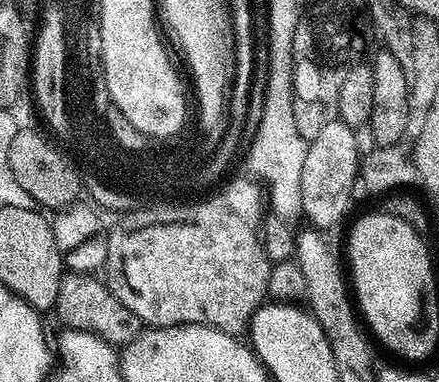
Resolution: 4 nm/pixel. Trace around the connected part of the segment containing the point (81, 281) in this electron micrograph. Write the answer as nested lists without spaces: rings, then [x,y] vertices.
[[[67,272],[61,280],[61,286],[57,292],[54,313],[59,314],[62,325],[69,330],[80,330],[96,334],[99,338],[110,342],[112,346],[119,348],[132,342],[141,333],[141,323],[121,300],[115,298],[114,292],[108,288],[102,277],[97,277],[91,272]]]

